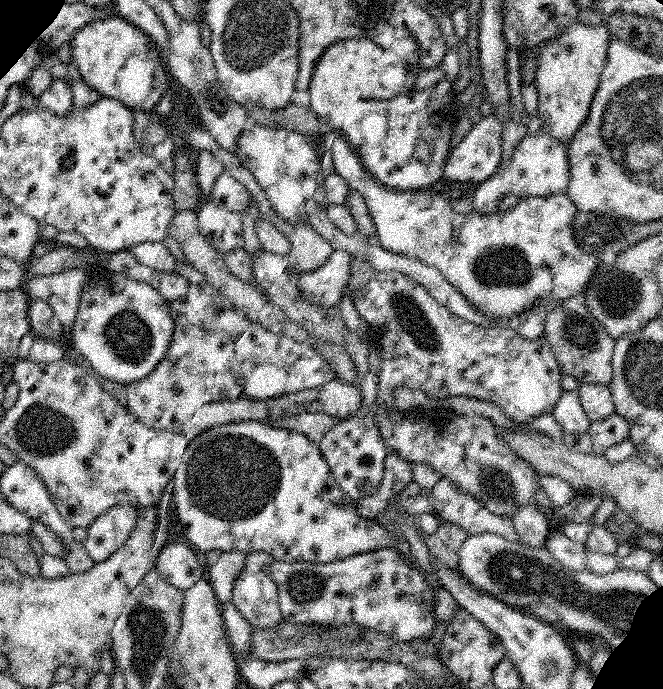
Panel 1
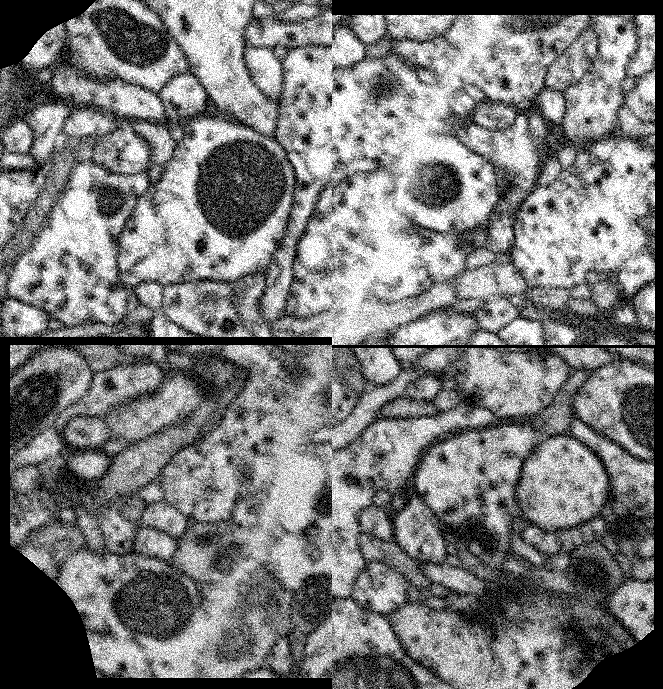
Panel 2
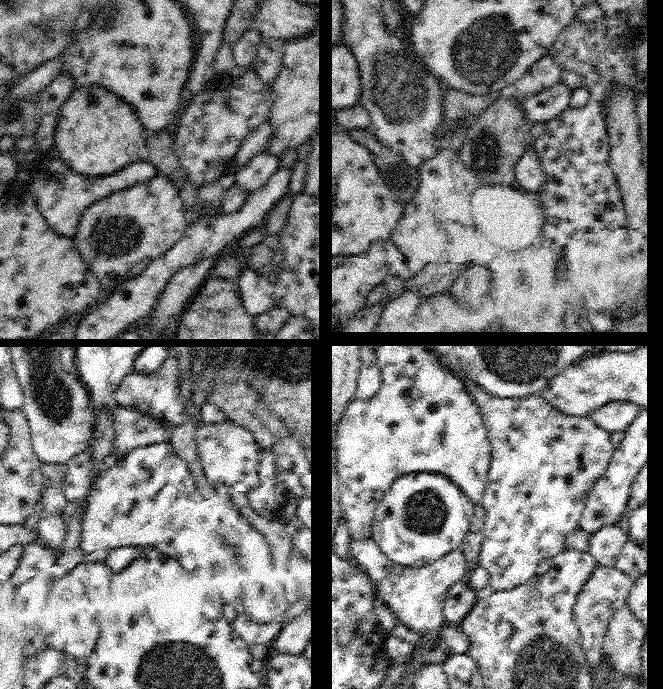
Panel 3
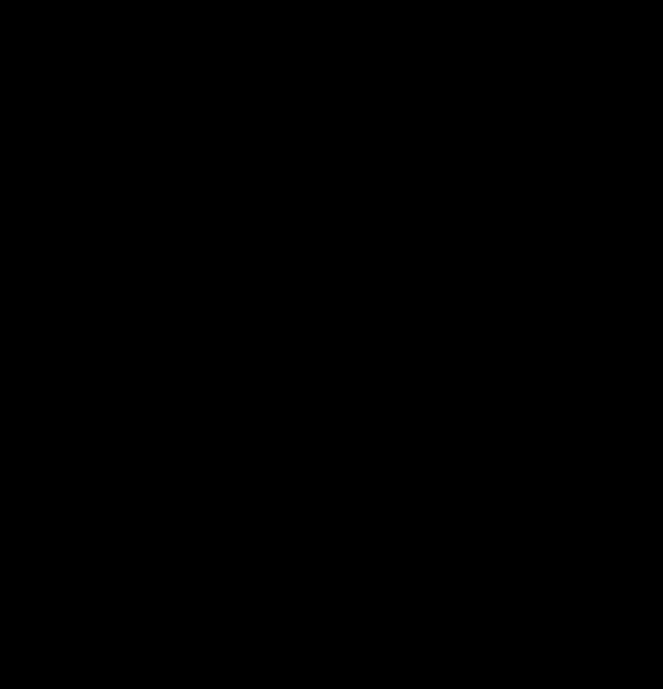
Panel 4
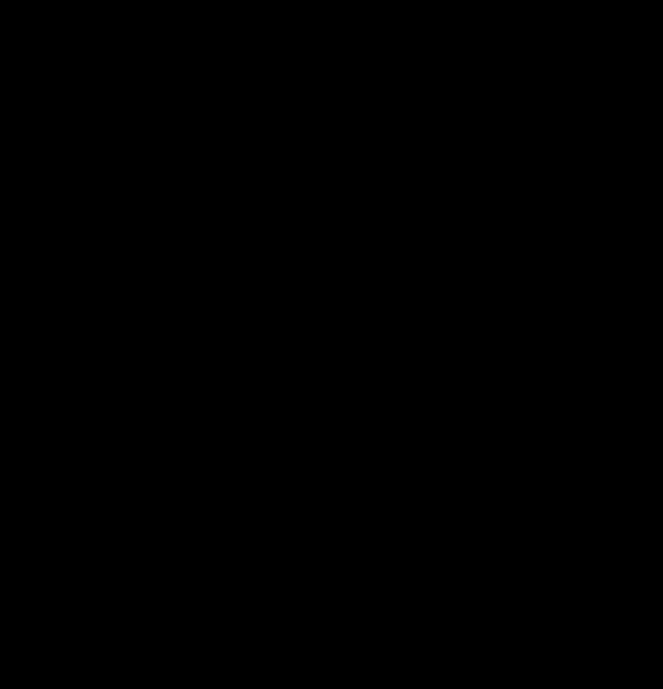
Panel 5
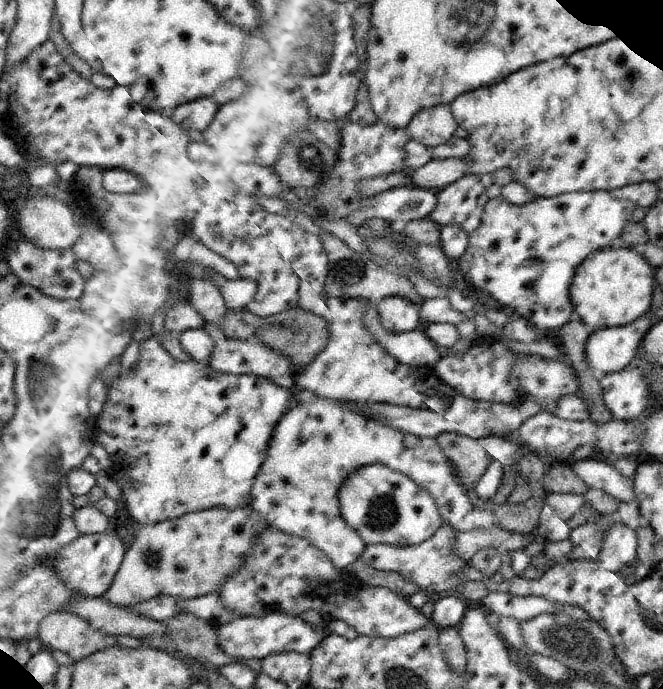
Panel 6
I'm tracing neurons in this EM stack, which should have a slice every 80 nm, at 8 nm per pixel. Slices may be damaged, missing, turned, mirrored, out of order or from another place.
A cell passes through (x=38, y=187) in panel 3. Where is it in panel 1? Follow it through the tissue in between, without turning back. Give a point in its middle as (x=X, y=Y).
(x=335, y=10)

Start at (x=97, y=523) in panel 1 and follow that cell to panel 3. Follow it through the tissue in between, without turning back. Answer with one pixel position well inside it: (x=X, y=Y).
(x=617, y=417)

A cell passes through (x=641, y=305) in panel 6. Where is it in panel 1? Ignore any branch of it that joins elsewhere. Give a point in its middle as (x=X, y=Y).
(x=355, y=84)

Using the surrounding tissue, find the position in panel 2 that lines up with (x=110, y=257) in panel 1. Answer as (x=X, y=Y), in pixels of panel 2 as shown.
(x=516, y=202)

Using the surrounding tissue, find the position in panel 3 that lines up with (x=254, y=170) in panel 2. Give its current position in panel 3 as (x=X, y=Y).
(x=524, y=361)

